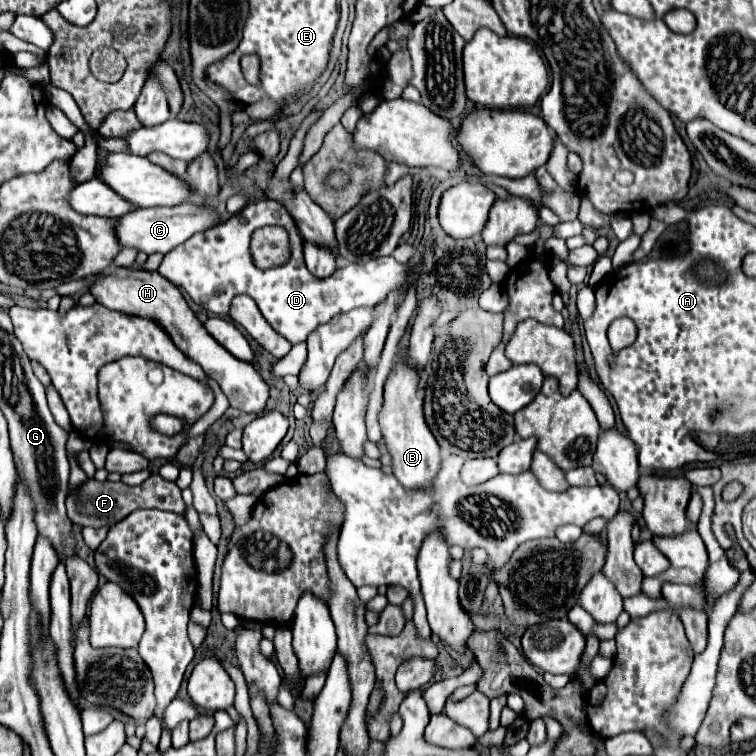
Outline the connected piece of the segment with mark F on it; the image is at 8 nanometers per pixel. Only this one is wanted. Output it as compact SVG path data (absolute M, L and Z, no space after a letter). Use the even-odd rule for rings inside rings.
M152 474L140 486L128 486L124 482L110 482L110 480L98 482L94 478L90 478L86 484L82 484L80 488L76 488L74 492L68 494L66 508L68 508L68 518L72 520L72 524L92 526L92 528L114 526L116 522L120 522L122 518L126 518L130 512L134 512L138 508L172 510L176 514L184 514L184 510L186 510L180 488L176 486L176 482L164 480L160 474Z

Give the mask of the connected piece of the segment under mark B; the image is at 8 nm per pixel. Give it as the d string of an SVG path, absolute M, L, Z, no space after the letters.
M394 364L384 386L384 408L380 412L380 426L388 452L392 454L392 470L406 490L430 490L440 472L442 456L436 438L424 422L422 400L416 396L418 376L408 364Z

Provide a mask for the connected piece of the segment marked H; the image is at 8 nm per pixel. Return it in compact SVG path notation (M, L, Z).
M118 268L110 276L104 276L94 282L90 288L92 296L96 302L110 310L124 312L128 316L144 316L156 324L160 324L172 342L182 350L190 360L202 366L202 370L218 382L222 392L226 394L228 402L232 408L238 408L242 412L260 412L266 406L268 400L268 386L256 372L256 368L244 360L238 360L232 356L226 348L222 348L202 326L202 322L196 318L196 314L190 310L186 304L184 296L180 290L168 282L164 276L158 272L146 272L146 270L136 270L136 268Z

